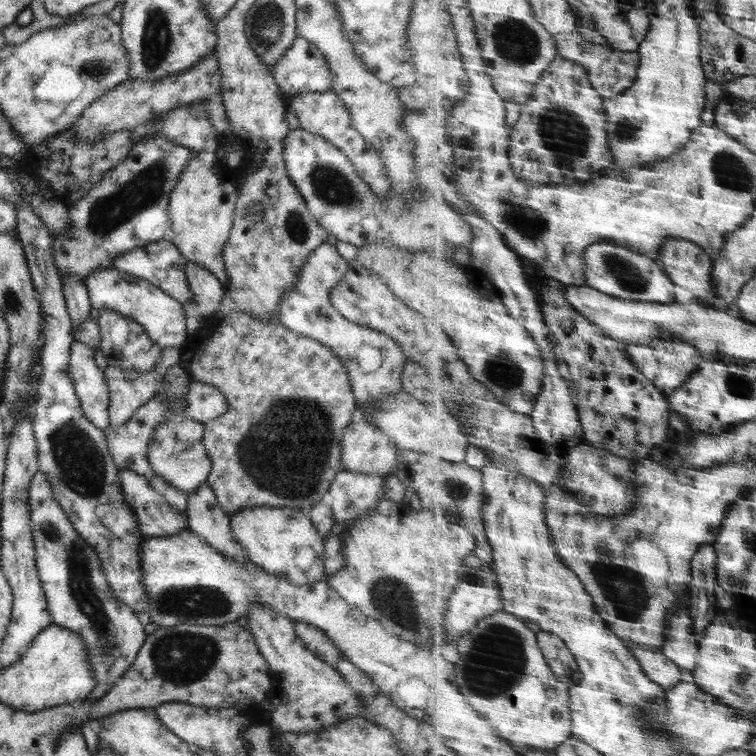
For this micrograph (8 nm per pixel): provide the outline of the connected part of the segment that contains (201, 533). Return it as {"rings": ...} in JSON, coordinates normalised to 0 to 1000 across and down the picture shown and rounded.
{"rings":[[[270,636],[262,647],[249,652],[247,656],[249,664],[245,677],[249,685],[247,700],[275,717],[275,721],[283,722],[283,728],[288,728],[299,738],[317,743],[320,749],[332,743],[325,728],[308,709],[304,696],[306,684],[288,665],[283,648],[275,642],[275,636]]]}

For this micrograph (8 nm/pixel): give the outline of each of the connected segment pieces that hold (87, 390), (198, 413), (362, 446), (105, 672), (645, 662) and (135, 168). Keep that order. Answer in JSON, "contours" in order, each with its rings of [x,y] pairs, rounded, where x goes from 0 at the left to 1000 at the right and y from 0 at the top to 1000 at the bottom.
{"contours":[[[[99,450],[95,458],[93,458],[93,499],[98,504],[99,521],[103,529],[107,530],[107,541],[114,549],[114,553],[138,570],[144,563],[143,511],[138,491],[132,489],[127,483],[126,468],[127,463],[122,459]]],[[[251,501],[250,521],[247,522],[243,546],[257,552],[262,558],[280,557],[300,544],[299,526],[275,505],[259,505]]],[[[471,553],[455,567],[451,582],[454,620],[511,631],[526,619],[526,591],[489,558]]],[[[53,623],[42,631],[37,667],[46,722],[50,762],[58,779],[69,825],[103,839],[114,854],[114,873],[127,903],[151,907],[172,886],[177,870],[194,847],[192,821],[151,788],[135,759],[132,741],[122,722],[108,713],[71,659],[63,631]]],[[[836,853],[835,860],[844,868],[844,873],[853,882],[854,892],[865,898],[865,902],[888,911],[905,899],[905,888],[896,876],[884,870],[877,861]]],[[[198,175],[188,188],[177,190],[161,216],[138,229],[135,238],[108,263],[89,269],[93,306],[70,313],[71,352],[81,373],[86,366],[104,366],[106,374],[114,374],[122,360],[148,356],[149,344],[169,331],[214,316],[226,296],[222,288],[225,255],[246,224],[246,216],[258,205],[251,196]]]]}

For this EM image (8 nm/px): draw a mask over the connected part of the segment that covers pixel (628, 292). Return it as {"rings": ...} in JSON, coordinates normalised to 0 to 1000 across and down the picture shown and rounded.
{"rings":[[[794,319],[774,333],[774,370],[780,380],[827,397],[860,401],[894,401],[894,374],[873,345],[825,324]]]}

